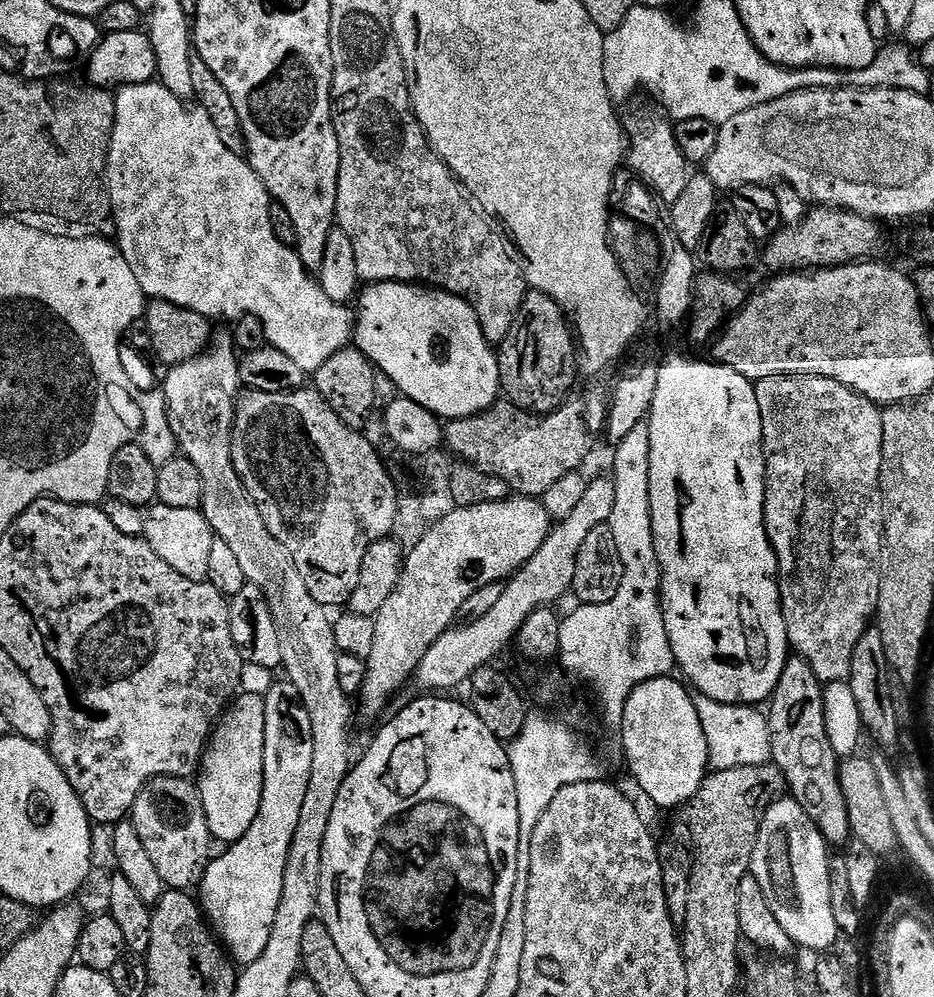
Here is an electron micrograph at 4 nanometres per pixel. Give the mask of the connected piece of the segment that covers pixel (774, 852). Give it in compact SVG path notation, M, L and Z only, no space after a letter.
M791 798L776 800L766 810L762 818L762 826L758 834L758 842L754 846L750 874L758 878L758 886L762 886L762 894L766 894L766 902L770 902L770 910L774 910L774 918L790 934L790 938L801 949L809 948L815 954L824 954L840 936L838 926L834 923L834 910L830 910L830 846L824 841L823 834L816 829L816 823L802 810L802 806Z

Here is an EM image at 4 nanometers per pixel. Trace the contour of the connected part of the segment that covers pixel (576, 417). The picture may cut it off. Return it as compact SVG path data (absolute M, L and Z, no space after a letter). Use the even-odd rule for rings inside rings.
M594 393L569 395L553 412L523 412L507 402L490 405L485 412L443 425L443 443L448 444L457 461L477 468L482 474L497 476L513 493L543 498L546 490L565 474L583 469L584 459L592 452L596 439L606 428L608 409Z

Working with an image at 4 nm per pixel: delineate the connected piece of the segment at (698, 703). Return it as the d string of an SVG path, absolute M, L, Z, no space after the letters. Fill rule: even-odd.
M699 694L693 695L692 700L709 747L708 762L715 771L734 770L738 766L762 766L771 761L770 726L767 715L759 707L714 702L714 698Z

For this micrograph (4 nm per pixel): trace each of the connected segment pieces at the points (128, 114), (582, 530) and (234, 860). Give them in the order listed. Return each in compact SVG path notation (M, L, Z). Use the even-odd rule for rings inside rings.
M149 81L146 84L129 84L115 93L116 121L112 131L112 141L108 147L108 167L106 169L106 187L108 199L112 201L112 220L116 224L115 243L120 253L130 262L130 270L134 270L134 278L138 278L138 286L142 286L145 297L152 300L170 302L183 309L194 310L209 320L229 320L235 322L246 316L254 316L262 322L268 335L268 344L286 354L287 358L296 362L307 374L314 374L326 358L338 354L338 350L349 347L354 336L354 316L345 305L326 298L319 279L304 269L298 258L295 247L283 244L274 234L274 226L270 226L270 210L273 201L270 199L266 186L258 178L244 156L226 150L222 138L214 127L214 122L199 106L188 105L177 98L163 84Z
M607 475L589 479L580 504L573 513L559 521L549 532L546 542L542 542L538 554L521 566L515 576L504 584L502 598L486 613L483 618L470 620L453 626L426 650L426 658L414 673L415 683L420 683L424 690L432 694L447 693L447 688L456 688L459 684L467 685L473 674L480 668L487 668L504 647L515 641L518 630L534 614L534 610L556 606L556 603L572 591L575 566L578 561L578 550L582 542L598 526L608 523L614 511L614 482Z
M276 682L263 697L266 702L266 754L262 806L258 810L258 818L254 818L250 830L246 830L240 840L223 849L224 853L217 860L216 857L209 859L208 869L198 885L198 903L207 923L229 957L240 966L255 962L270 943L274 914L278 914L278 902L282 902L282 878L286 878L286 858L290 854L290 842L294 842L294 830L298 830L298 818L302 814L306 786L310 786L310 766L314 766L310 714L306 714L298 690L287 682Z

